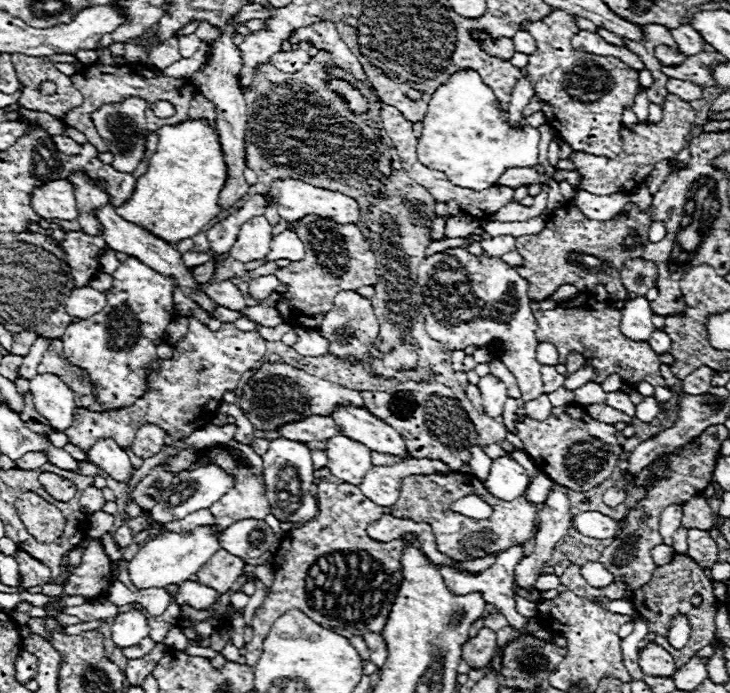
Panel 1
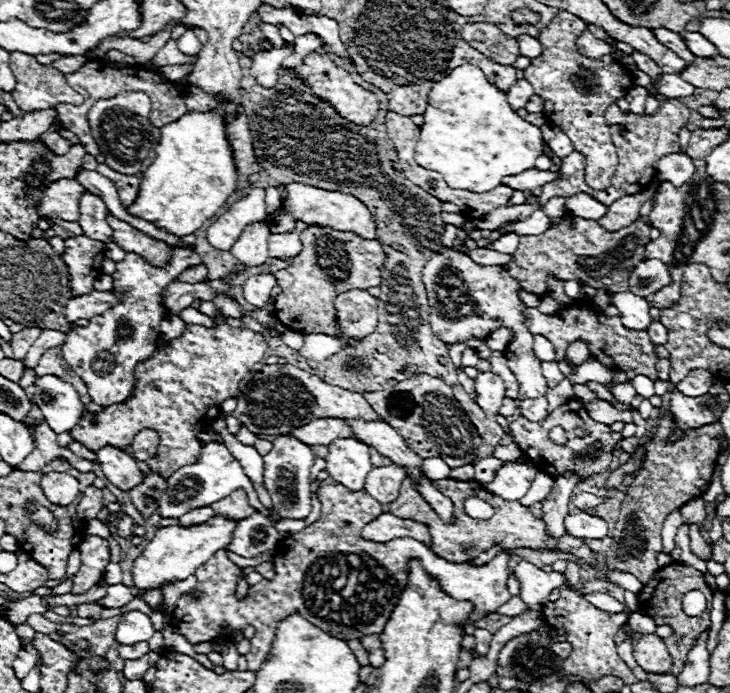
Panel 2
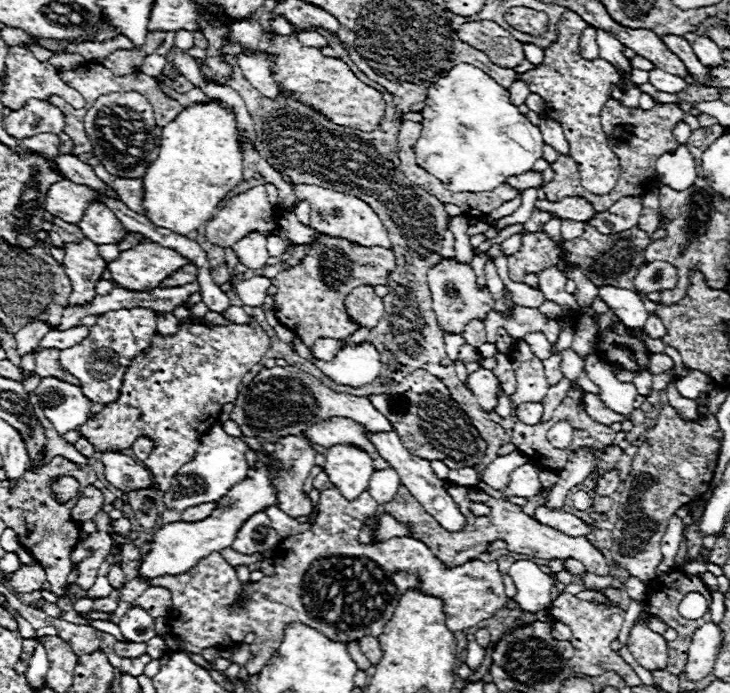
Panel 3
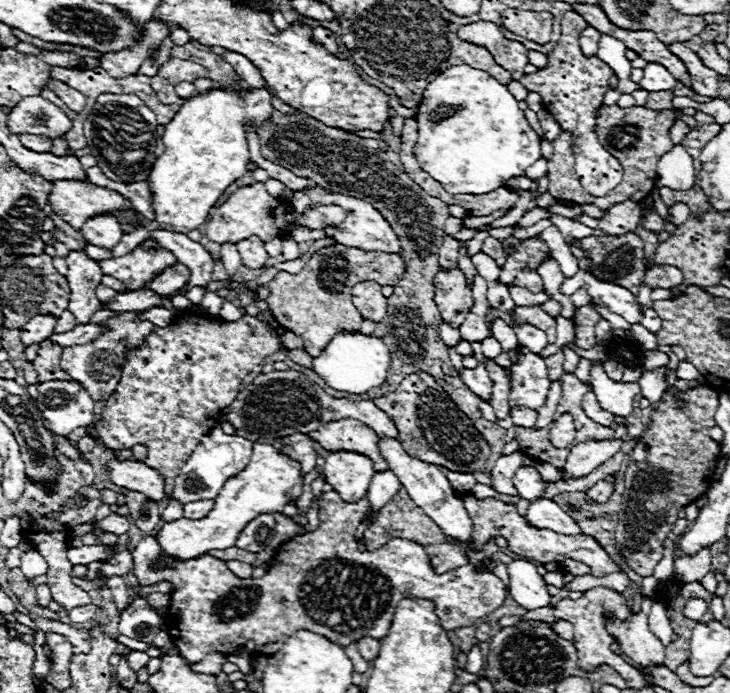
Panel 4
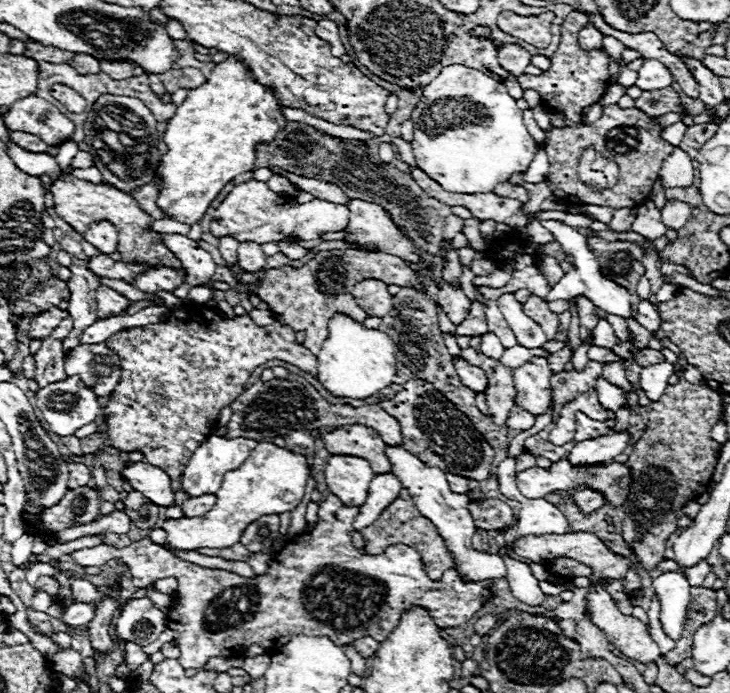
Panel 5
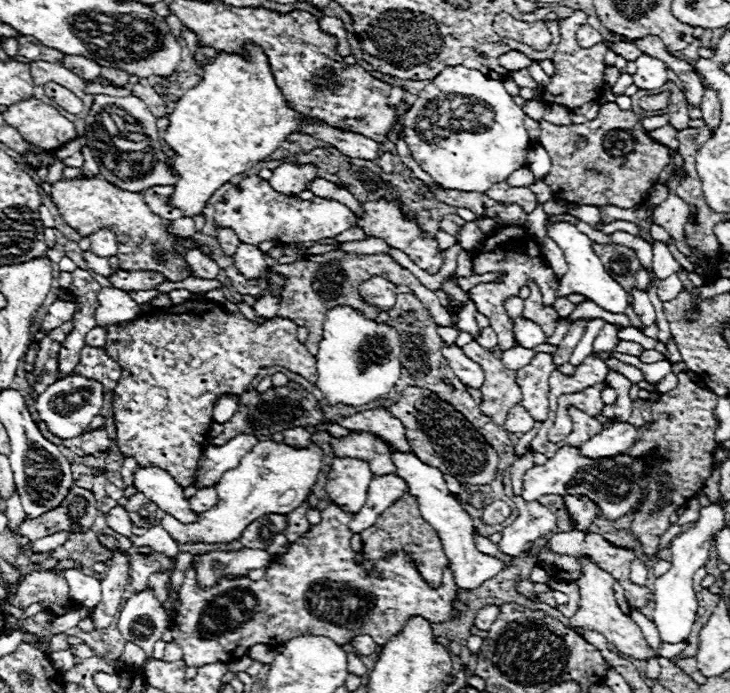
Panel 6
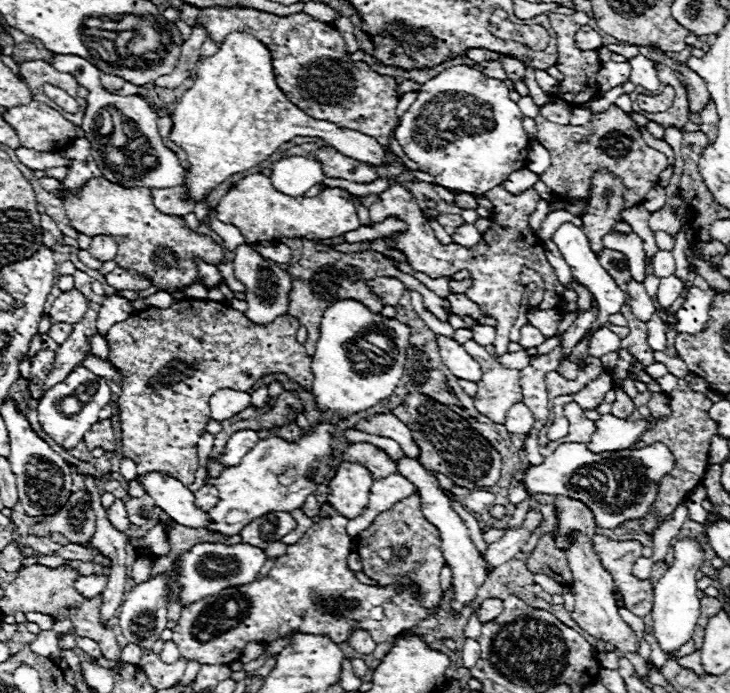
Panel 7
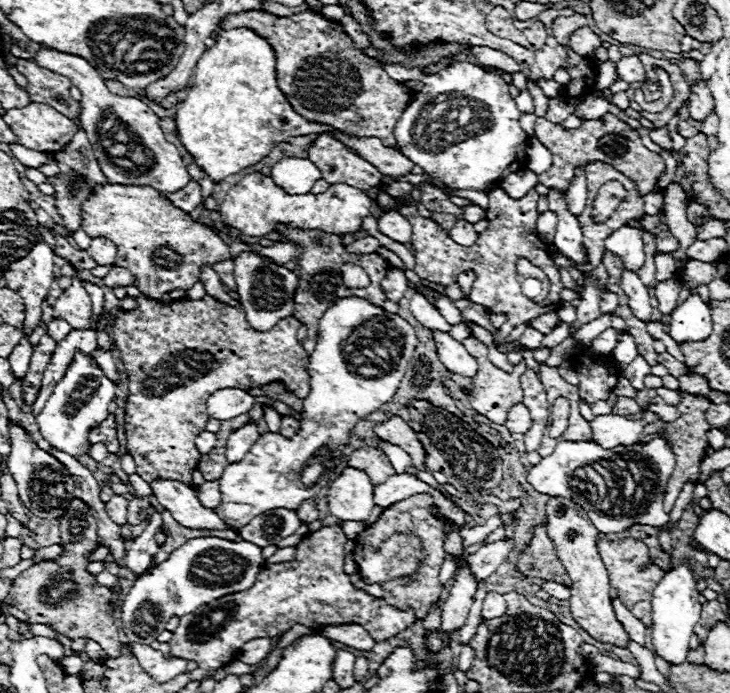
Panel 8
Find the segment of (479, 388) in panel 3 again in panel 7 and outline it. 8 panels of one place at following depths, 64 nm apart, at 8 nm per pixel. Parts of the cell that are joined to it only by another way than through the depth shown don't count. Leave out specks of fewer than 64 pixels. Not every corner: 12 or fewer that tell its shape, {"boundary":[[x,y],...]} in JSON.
{"boundary":[[438,336],[438,348],[450,372],[478,382],[480,364],[452,338]]}

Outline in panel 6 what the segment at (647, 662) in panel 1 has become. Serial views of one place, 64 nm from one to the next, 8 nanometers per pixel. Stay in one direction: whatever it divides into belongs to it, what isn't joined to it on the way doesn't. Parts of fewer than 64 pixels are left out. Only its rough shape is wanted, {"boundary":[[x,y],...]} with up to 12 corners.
{"boundary":[[590,560],[570,626],[598,630],[618,652],[656,658],[640,626],[616,604],[614,578]]}

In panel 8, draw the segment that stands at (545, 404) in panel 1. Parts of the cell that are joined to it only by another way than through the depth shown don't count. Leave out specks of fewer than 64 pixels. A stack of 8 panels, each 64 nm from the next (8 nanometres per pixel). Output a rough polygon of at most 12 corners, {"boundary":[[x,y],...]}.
{"boundary":[[524,404],[510,408],[506,428],[526,434],[532,426],[530,412]]}

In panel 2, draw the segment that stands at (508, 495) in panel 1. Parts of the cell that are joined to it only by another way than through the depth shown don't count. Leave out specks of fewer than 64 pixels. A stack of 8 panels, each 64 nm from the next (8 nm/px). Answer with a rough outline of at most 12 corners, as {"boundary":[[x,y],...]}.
{"boundary":[[506,462],[484,488],[504,500],[528,492],[536,468]]}

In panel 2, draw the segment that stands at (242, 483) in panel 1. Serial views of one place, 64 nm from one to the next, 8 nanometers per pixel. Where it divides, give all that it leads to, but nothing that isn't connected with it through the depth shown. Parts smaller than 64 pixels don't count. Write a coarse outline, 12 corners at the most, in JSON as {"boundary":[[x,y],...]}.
{"boundary":[[232,492],[216,502],[214,514],[244,520],[258,510],[246,492]]}

